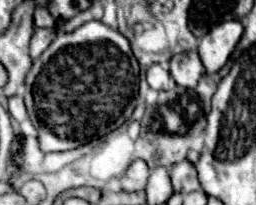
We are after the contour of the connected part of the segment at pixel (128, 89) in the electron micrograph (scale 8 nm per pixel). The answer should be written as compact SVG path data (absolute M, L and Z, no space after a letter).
M91 20L69 34L57 32L57 38L33 64L35 68L31 66L25 80L25 104L31 122L39 132L39 144L43 152L73 150L95 138L101 138L127 122L137 106L139 64L127 38L99 20Z

